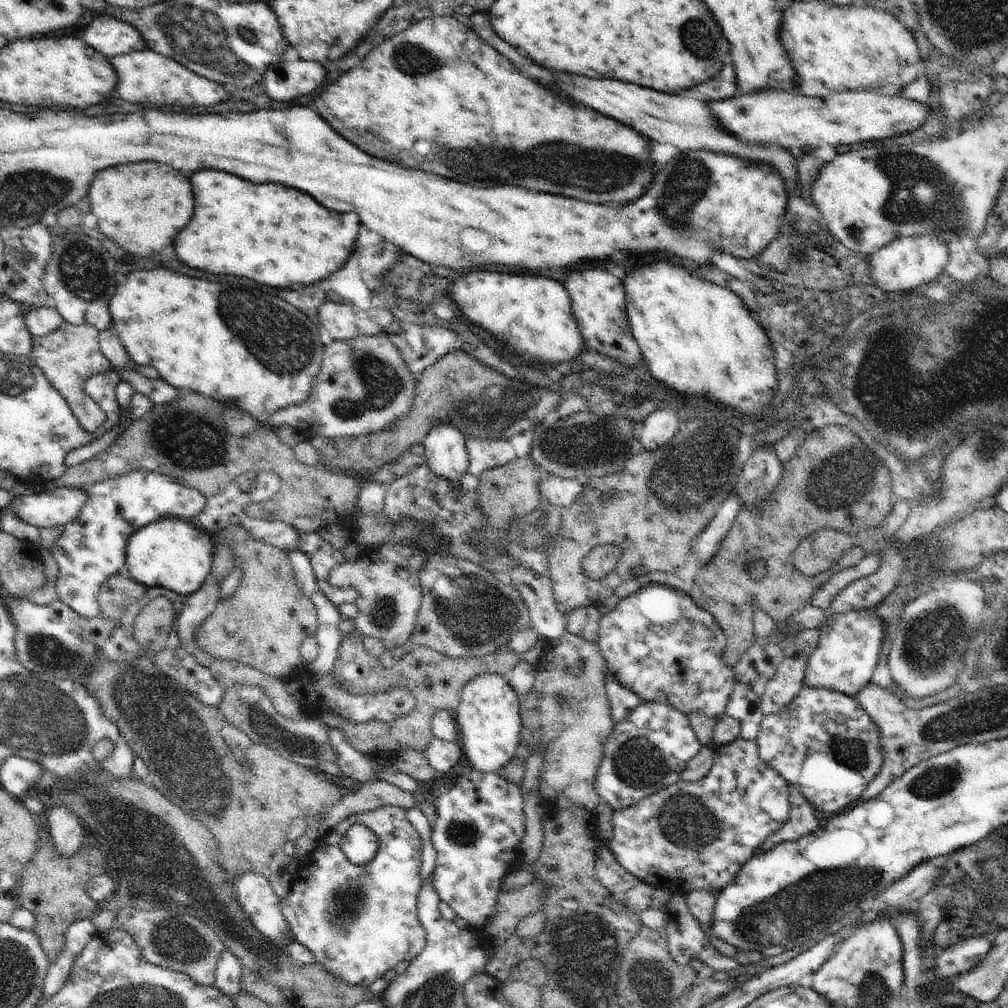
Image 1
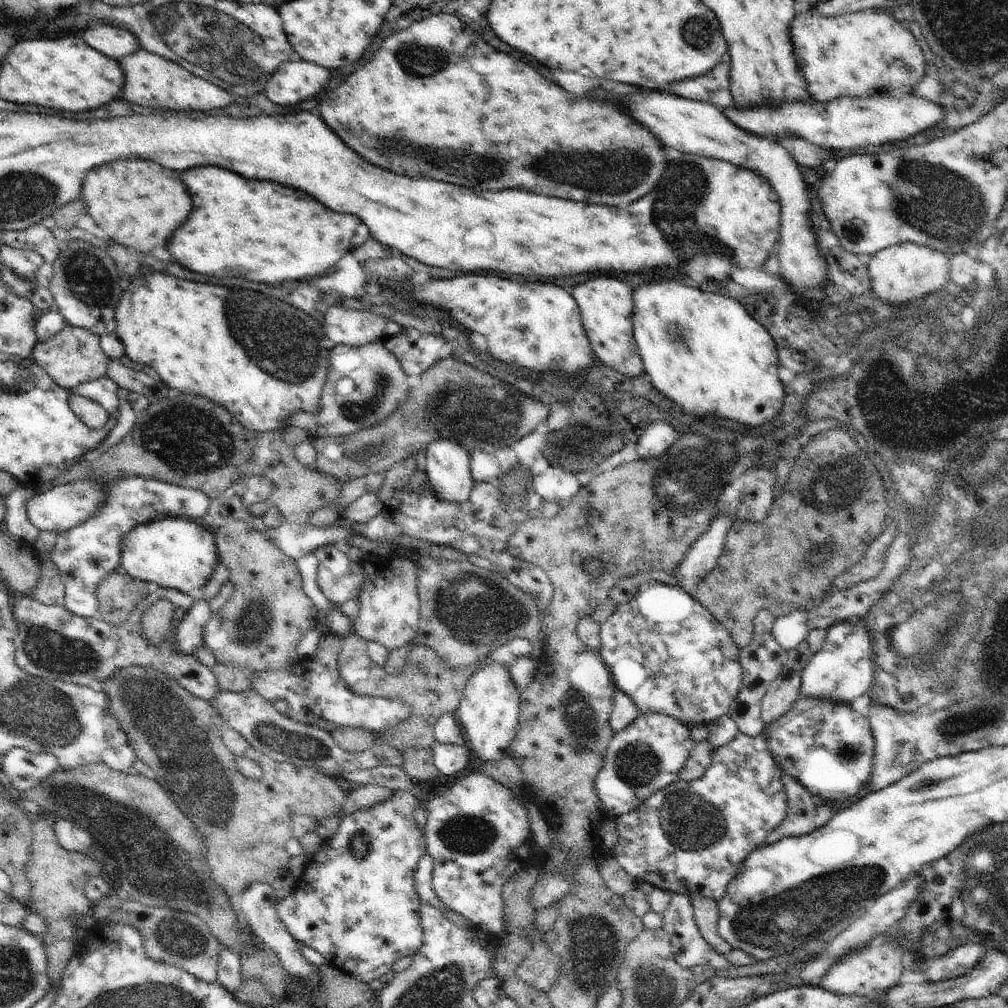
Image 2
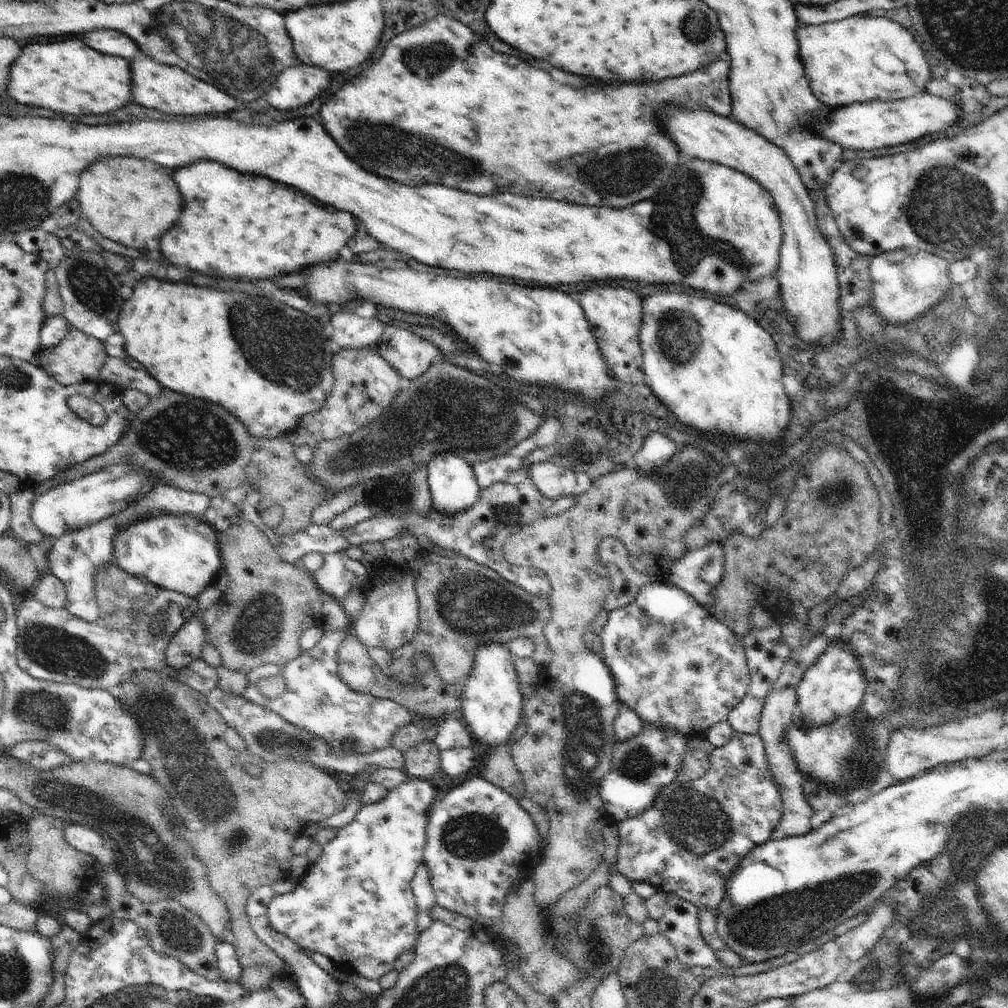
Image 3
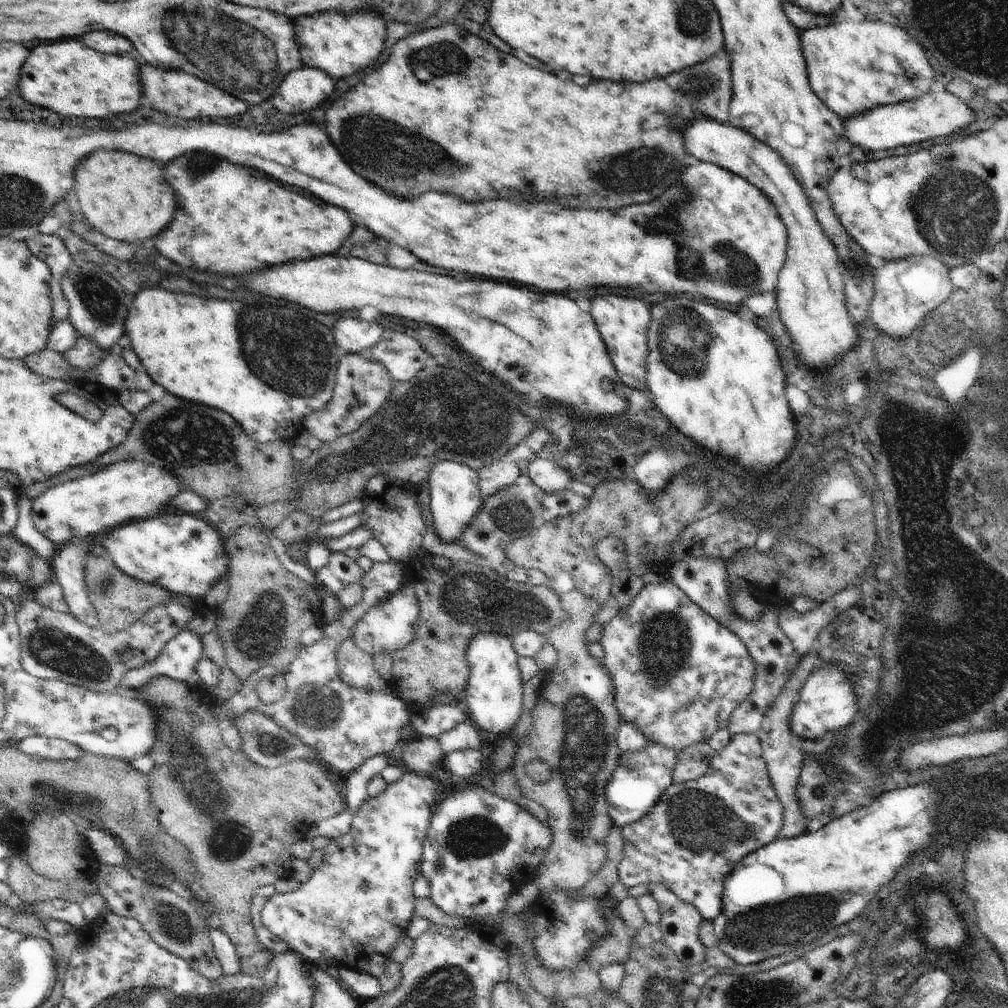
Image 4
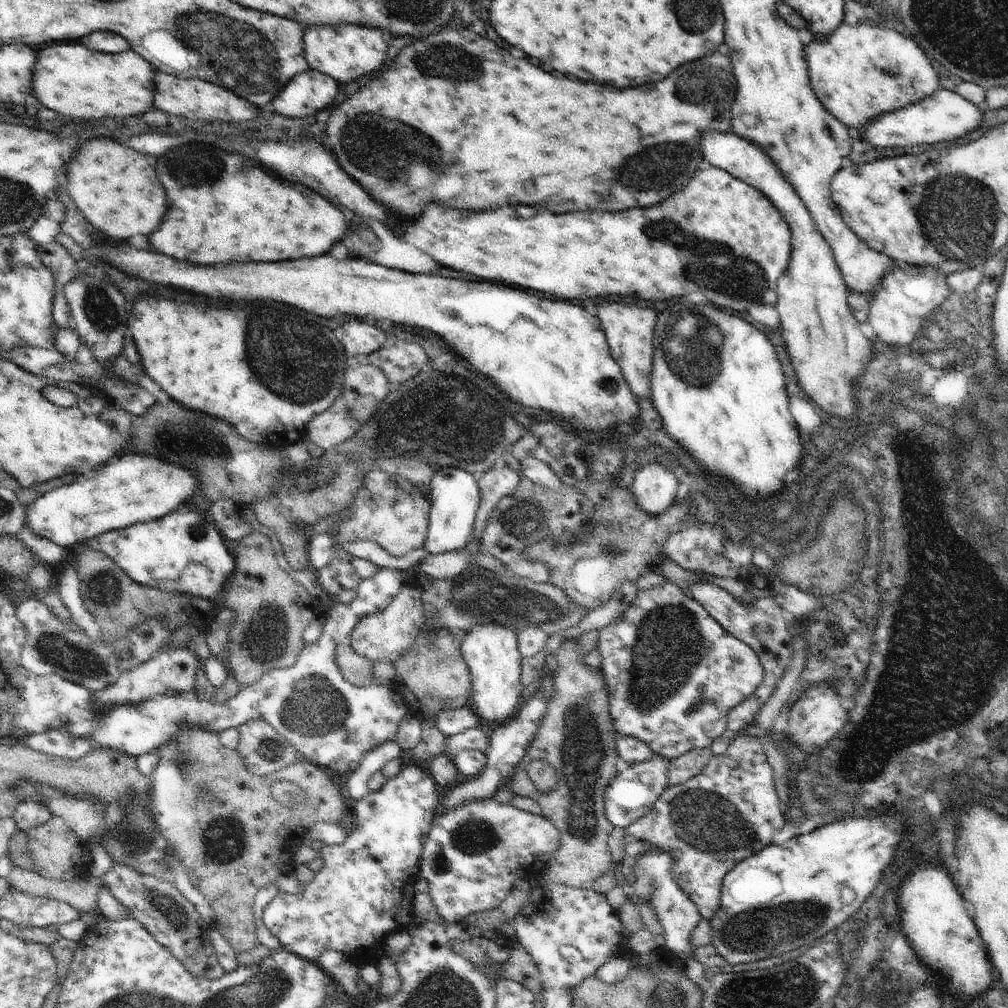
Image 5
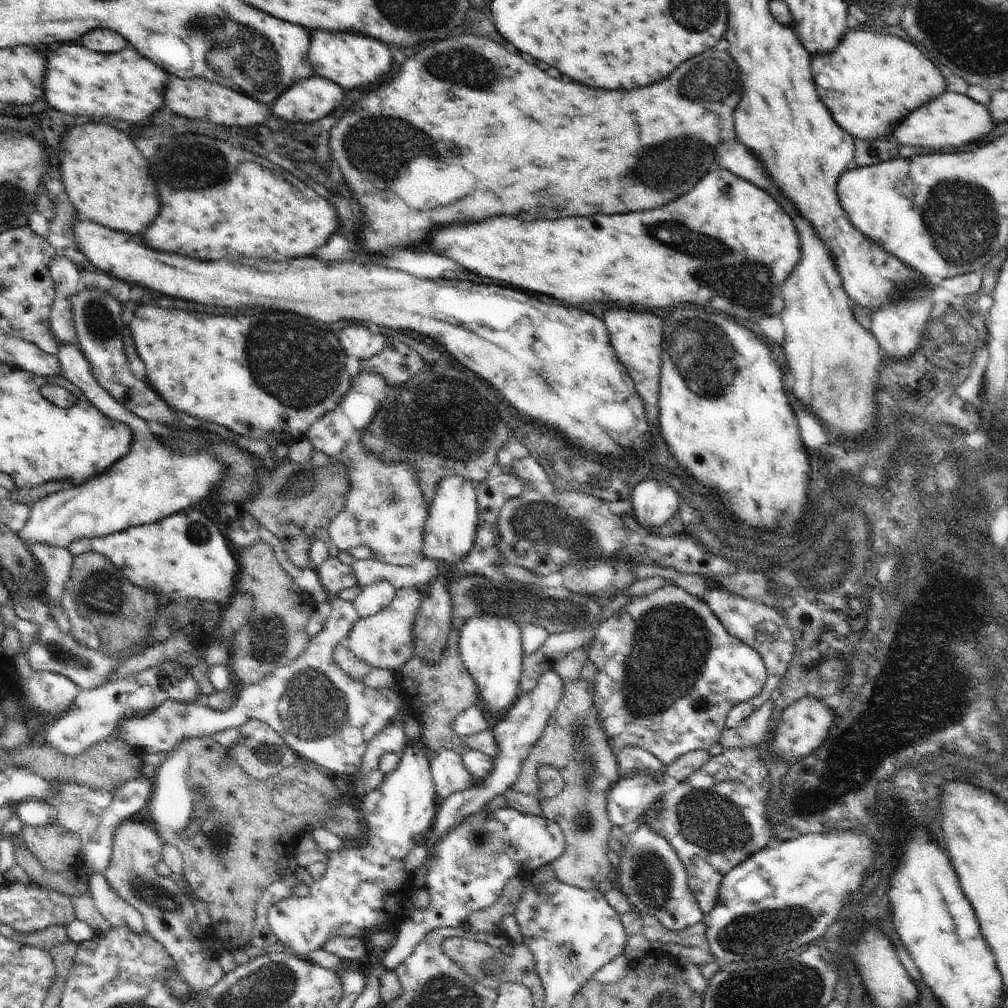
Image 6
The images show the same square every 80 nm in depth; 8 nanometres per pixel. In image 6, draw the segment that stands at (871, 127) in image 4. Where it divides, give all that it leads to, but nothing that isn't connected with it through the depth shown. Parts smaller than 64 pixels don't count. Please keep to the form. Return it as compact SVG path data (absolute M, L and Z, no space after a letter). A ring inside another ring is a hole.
M950 91L911 112L893 129L888 138L898 140L898 144L904 146L924 146L938 152L947 152L962 146L973 147L983 143L995 124L995 118L987 106L966 95Z

